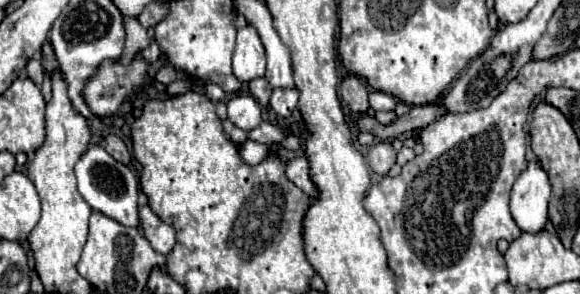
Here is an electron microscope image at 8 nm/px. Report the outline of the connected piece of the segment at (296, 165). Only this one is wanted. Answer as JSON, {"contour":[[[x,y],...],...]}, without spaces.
{"contour":[[[299,156],[299,158],[293,158],[287,162],[287,178],[299,186],[305,194],[309,194],[311,198],[317,198],[319,196],[319,190],[315,186],[315,182],[311,180],[311,170],[309,170],[309,160],[305,156]]]}

